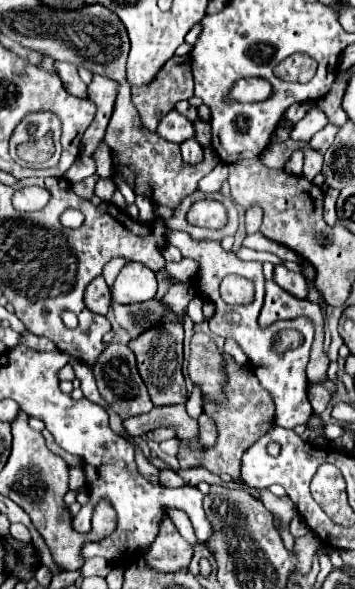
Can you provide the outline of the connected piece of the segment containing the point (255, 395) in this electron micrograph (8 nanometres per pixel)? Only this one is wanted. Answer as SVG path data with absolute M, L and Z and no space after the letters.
M226 355L224 359L224 375L226 375L226 383L224 383L224 401L222 403L214 403L208 397L202 397L202 405L204 405L204 413L210 415L218 427L218 441L214 447L208 449L184 449L179 448L177 459L180 461L180 469L192 469L192 467L204 467L216 475L228 473L234 479L240 477L240 459L242 453L254 445L258 441L258 437L262 437L272 425L274 425L274 403L270 399L270 395L260 387L258 379L252 375L252 371L246 371L244 367L240 367L230 355Z

